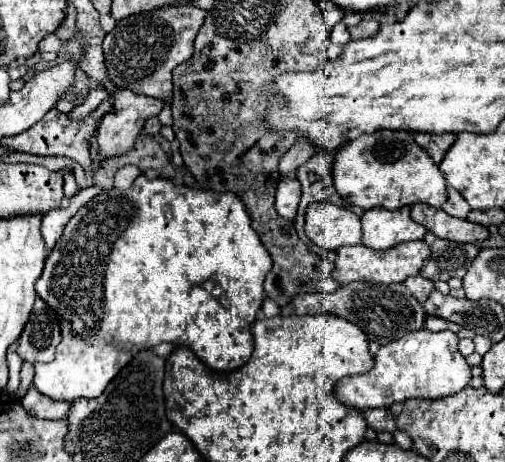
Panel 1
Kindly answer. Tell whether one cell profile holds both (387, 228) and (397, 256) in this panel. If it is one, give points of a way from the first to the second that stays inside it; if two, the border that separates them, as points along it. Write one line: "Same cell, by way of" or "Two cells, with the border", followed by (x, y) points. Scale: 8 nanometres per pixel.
Two cells, with the border (361, 244), (364, 244), (366, 247), (369, 247), (370, 249), (386, 250), (391, 249), (392, 247), (399, 245), (400, 243), (423, 240)

